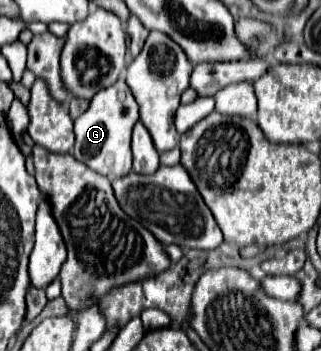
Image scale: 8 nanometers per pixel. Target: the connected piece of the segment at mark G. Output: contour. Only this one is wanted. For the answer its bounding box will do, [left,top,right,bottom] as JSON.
[73,77,139,179]

